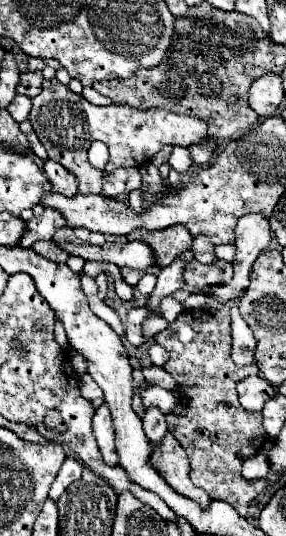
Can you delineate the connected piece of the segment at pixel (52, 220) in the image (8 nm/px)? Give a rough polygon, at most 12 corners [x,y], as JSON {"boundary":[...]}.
{"boundary":[[55,208],[27,222],[19,246],[29,248],[37,240],[51,240],[67,222]]}

